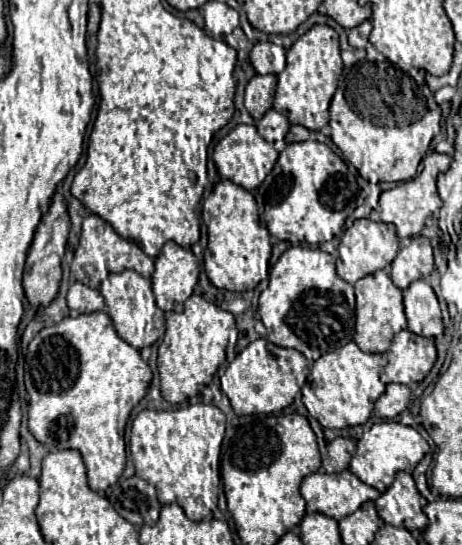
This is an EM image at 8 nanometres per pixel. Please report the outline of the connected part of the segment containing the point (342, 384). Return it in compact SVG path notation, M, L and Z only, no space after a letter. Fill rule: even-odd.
M348 342L346 346L328 352L320 356L308 378L306 384L302 386L302 402L310 416L306 417L318 444L318 452L321 455L327 453L328 442L325 439L324 428L346 428L346 426L358 426L364 424L374 408L374 402L378 396L384 392L384 382L380 380L382 366L386 366L386 356L384 354L368 354L362 352L354 342ZM311 416L314 416L320 424Z

